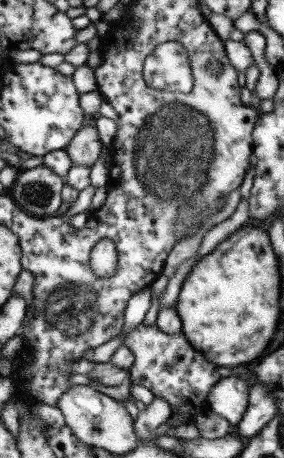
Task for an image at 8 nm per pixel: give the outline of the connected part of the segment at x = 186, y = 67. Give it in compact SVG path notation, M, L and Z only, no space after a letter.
M181 43L158 44L142 61L142 80L160 92L188 93L193 79L186 50Z

